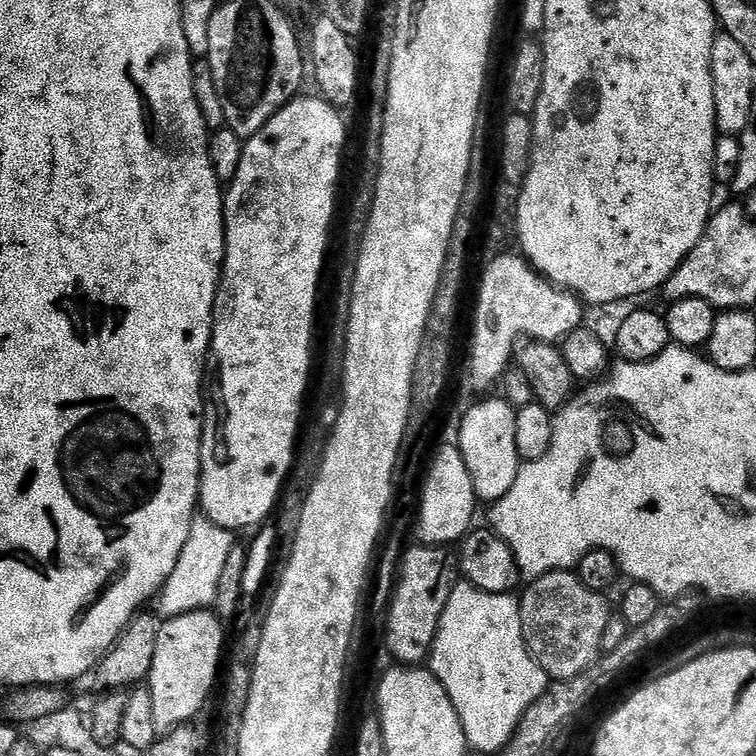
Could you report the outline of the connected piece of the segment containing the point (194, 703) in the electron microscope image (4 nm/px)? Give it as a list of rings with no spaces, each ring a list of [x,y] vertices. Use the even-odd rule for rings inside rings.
[[[212,610],[184,613],[161,623],[158,642],[154,646],[154,662],[146,681],[150,698],[154,701],[157,733],[172,732],[178,726],[195,721],[204,703],[211,698],[226,652],[223,623],[225,621]]]

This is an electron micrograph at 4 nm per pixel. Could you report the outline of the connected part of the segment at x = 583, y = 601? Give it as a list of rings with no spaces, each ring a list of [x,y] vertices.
[[[553,570],[544,576],[535,577],[524,596],[519,597],[522,634],[528,653],[542,666],[542,670],[553,681],[573,680],[578,674],[588,671],[596,663],[604,647],[604,635],[610,619],[607,595],[582,586],[582,582],[572,570]]]

